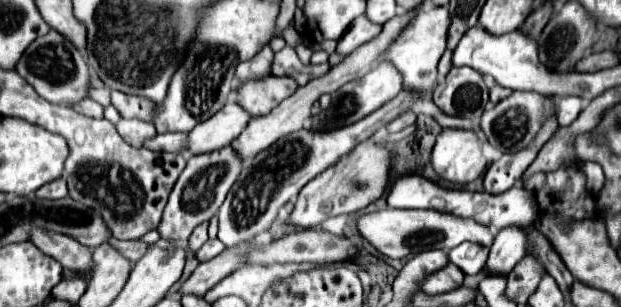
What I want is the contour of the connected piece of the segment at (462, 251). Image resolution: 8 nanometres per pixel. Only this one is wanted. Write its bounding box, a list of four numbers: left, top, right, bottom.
[448,242,488,274]

